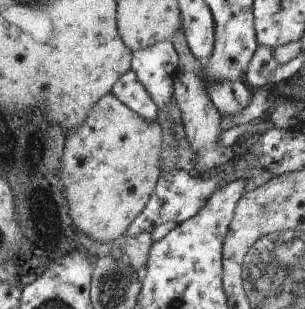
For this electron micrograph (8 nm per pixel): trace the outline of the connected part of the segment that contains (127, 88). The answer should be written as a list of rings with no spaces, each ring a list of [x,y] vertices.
[[[133,70],[117,81],[112,93],[147,121],[158,121],[158,105]]]

